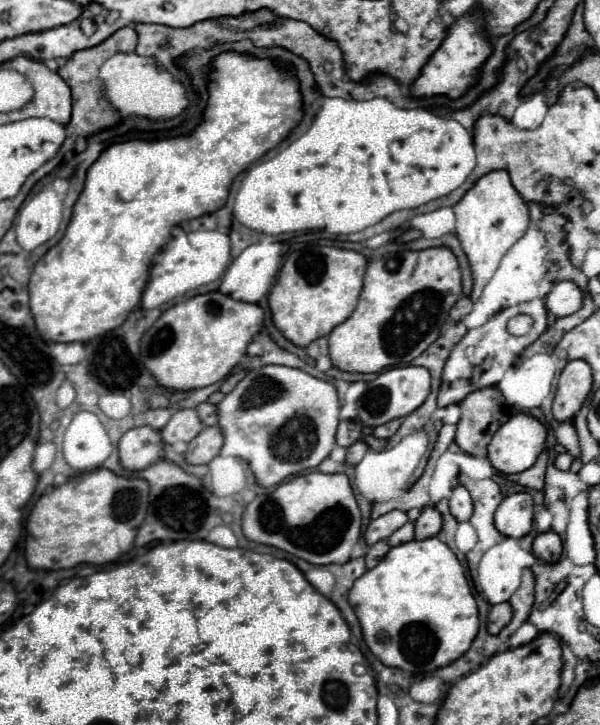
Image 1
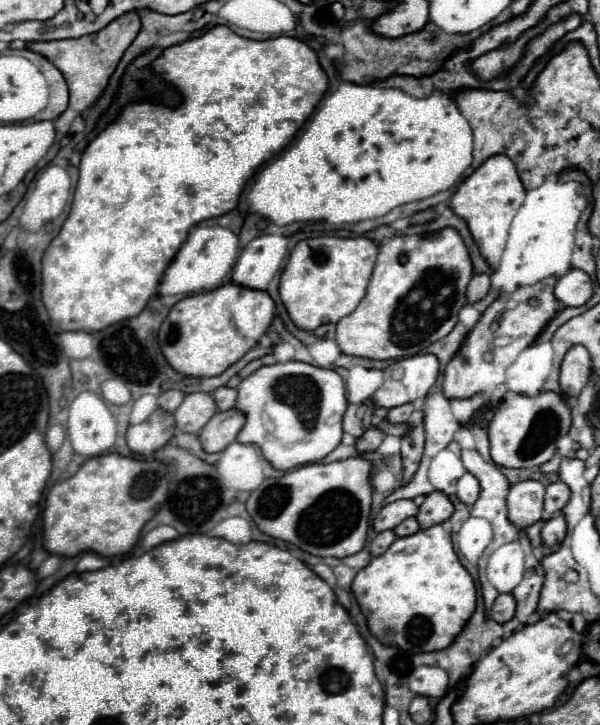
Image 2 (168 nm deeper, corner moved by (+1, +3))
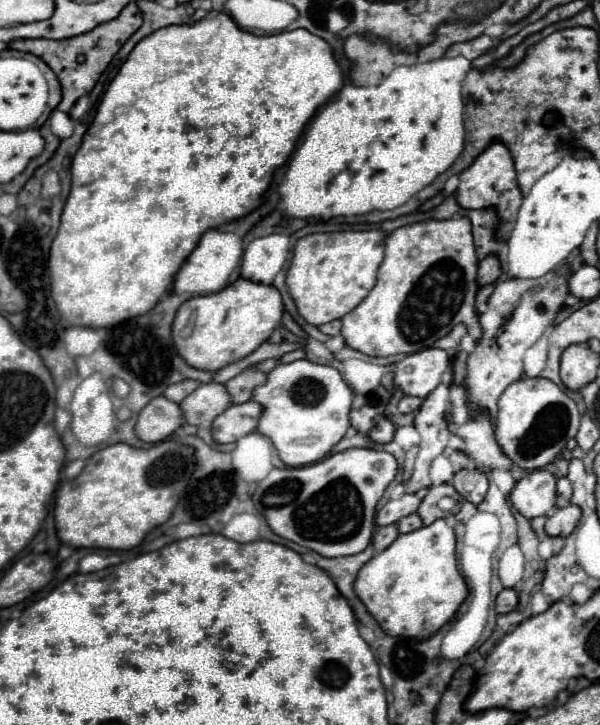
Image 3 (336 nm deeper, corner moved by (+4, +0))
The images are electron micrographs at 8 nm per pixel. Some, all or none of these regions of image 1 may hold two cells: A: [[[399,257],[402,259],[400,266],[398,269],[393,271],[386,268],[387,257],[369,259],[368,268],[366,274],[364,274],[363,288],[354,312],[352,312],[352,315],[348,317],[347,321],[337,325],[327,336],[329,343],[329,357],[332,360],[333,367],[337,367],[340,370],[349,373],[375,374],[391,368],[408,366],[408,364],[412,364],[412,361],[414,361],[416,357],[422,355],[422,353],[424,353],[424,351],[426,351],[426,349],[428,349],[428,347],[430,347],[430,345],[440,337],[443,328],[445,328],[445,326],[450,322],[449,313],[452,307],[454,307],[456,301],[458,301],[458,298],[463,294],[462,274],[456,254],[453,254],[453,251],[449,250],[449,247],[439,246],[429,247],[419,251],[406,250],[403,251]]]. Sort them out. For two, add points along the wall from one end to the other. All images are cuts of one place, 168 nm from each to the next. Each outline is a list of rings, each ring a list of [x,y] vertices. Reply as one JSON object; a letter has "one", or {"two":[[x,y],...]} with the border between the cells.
{"A":"one"}

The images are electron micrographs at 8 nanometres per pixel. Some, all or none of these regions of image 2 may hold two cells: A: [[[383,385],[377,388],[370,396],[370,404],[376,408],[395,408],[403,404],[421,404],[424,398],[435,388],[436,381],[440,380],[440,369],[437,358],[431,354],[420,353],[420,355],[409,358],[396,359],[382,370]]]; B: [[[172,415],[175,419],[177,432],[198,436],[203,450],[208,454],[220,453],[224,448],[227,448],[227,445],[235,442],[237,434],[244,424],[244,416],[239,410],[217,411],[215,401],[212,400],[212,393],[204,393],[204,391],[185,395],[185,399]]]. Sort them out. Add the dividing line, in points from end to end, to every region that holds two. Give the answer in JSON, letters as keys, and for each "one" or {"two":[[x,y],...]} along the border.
{"A":"one","B":{"two":[[218,411],[202,426],[198,435]]}}

